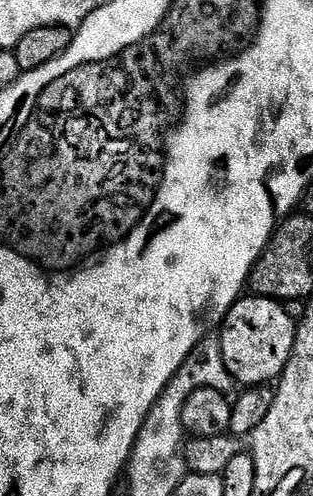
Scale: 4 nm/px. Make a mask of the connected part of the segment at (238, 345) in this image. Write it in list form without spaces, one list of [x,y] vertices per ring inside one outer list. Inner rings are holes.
[[[258,296],[247,297],[240,297],[223,319],[223,331],[219,334],[217,345],[223,367],[231,373],[232,379],[236,383],[244,382],[244,387],[259,388],[274,383],[287,367],[287,361],[293,352],[297,322],[294,317],[291,319],[287,315],[287,310],[283,307],[286,305],[282,301]]]

